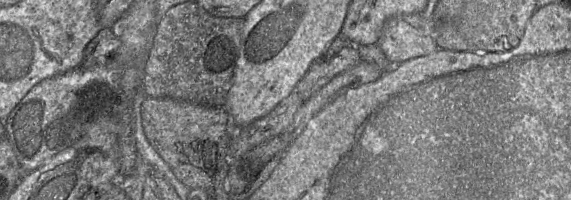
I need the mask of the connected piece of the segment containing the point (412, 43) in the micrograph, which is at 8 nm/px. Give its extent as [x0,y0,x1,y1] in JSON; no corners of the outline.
[377,16,439,66]

